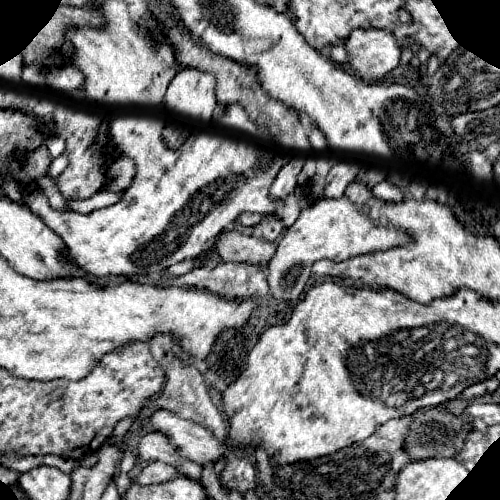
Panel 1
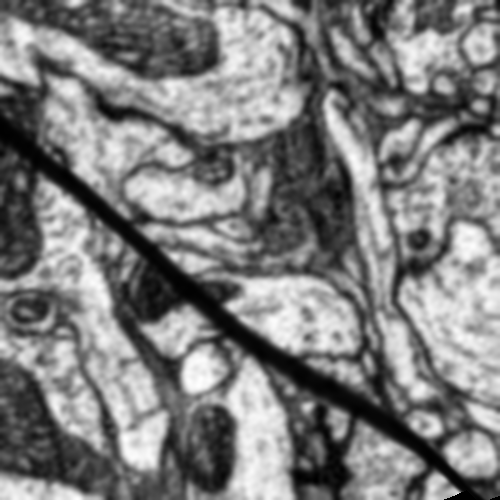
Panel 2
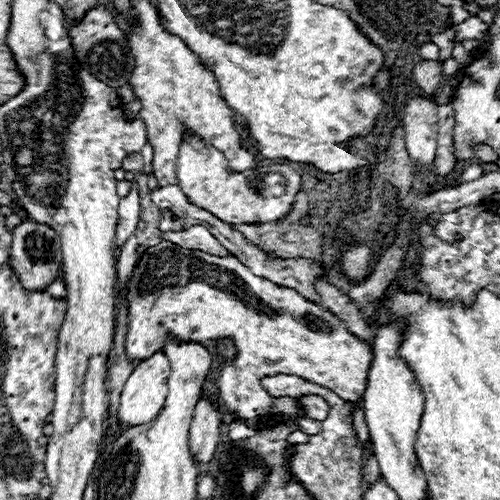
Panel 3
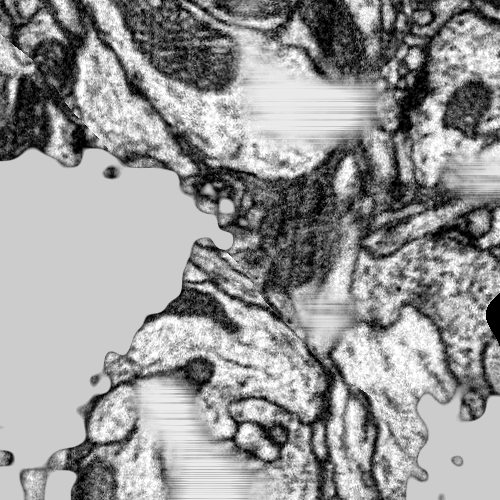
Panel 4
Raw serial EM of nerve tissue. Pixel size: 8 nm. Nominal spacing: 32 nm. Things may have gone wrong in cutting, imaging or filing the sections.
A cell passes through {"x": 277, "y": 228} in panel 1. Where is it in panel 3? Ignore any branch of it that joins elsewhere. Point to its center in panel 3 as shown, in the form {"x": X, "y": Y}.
{"x": 290, "y": 239}

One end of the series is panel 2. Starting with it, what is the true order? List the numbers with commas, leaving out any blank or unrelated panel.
2, 4, 3, 1

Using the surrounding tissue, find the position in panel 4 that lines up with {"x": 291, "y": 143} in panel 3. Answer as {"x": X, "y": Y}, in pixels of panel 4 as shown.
{"x": 230, "y": 155}

